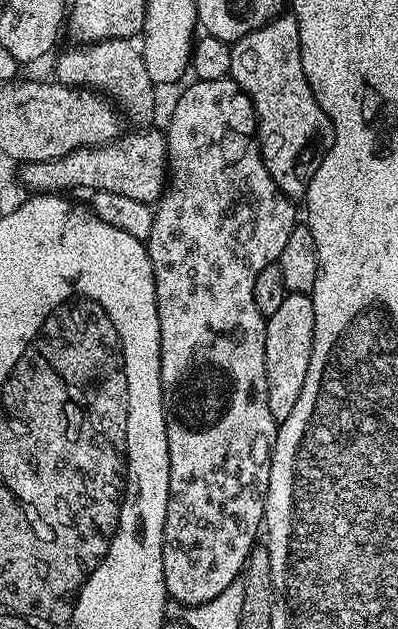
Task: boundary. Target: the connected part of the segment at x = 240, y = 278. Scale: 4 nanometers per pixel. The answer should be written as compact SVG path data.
M227 77L216 81L198 79L191 87L182 91L182 96L174 103L170 124L164 127L166 154L168 156L168 186L153 208L152 233L144 240L150 254L154 280L156 281L156 305L160 313L160 381L162 400L166 414L168 433L168 461L170 462L170 496L166 506L166 520L162 534L162 560L164 561L164 585L167 596L183 608L195 607L204 601L212 601L219 593L224 593L228 585L239 582L246 566L246 558L255 547L257 537L264 527L266 518L266 494L270 480L270 458L274 452L274 438L278 435L279 424L274 422L268 409L268 381L266 380L266 321L267 316L256 309L256 277L260 269L277 263L280 252L299 222L300 215L294 212L295 200L278 190L276 181L268 173L262 160L262 153L256 138L254 106L246 92Z

